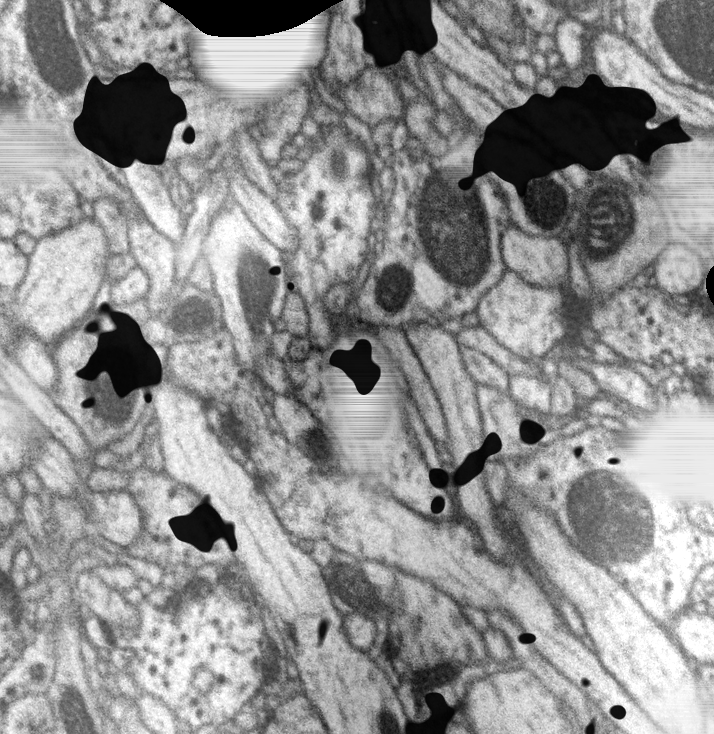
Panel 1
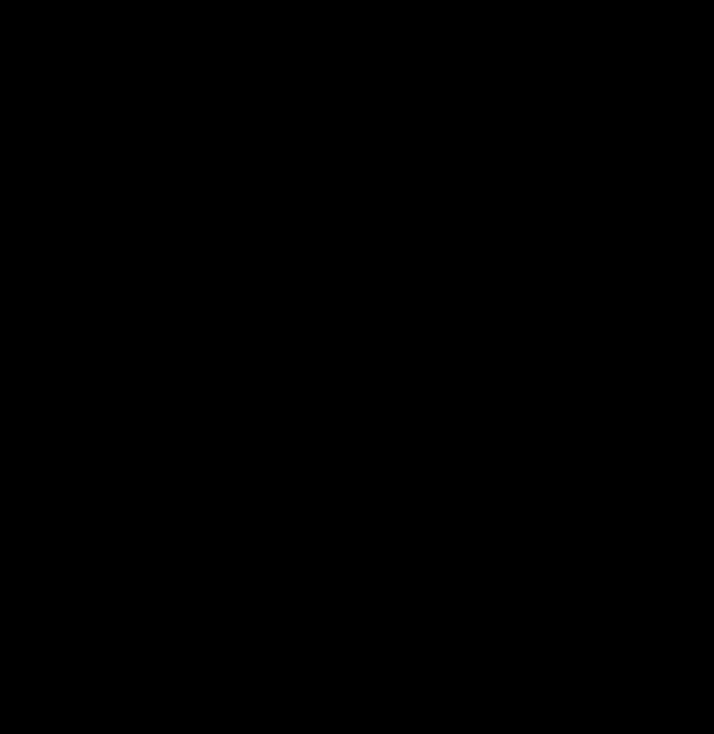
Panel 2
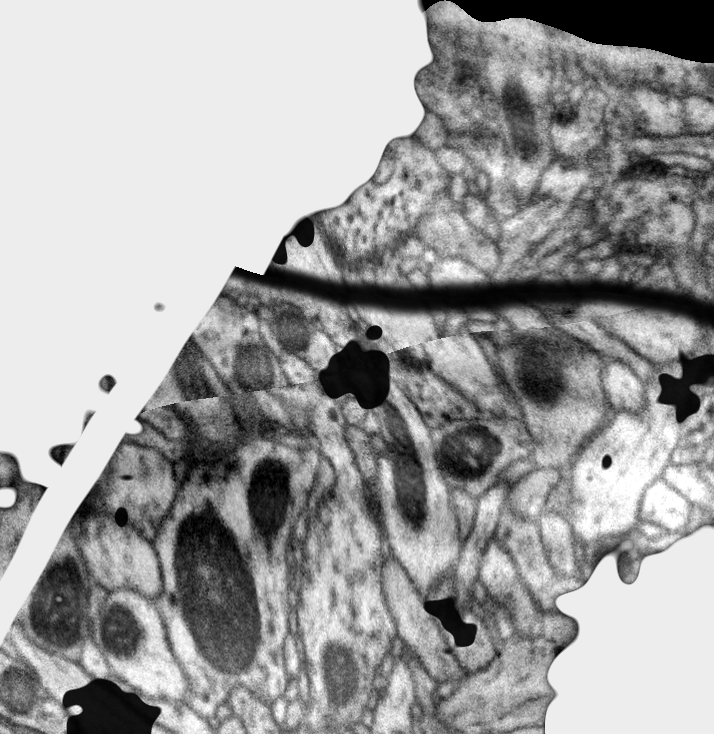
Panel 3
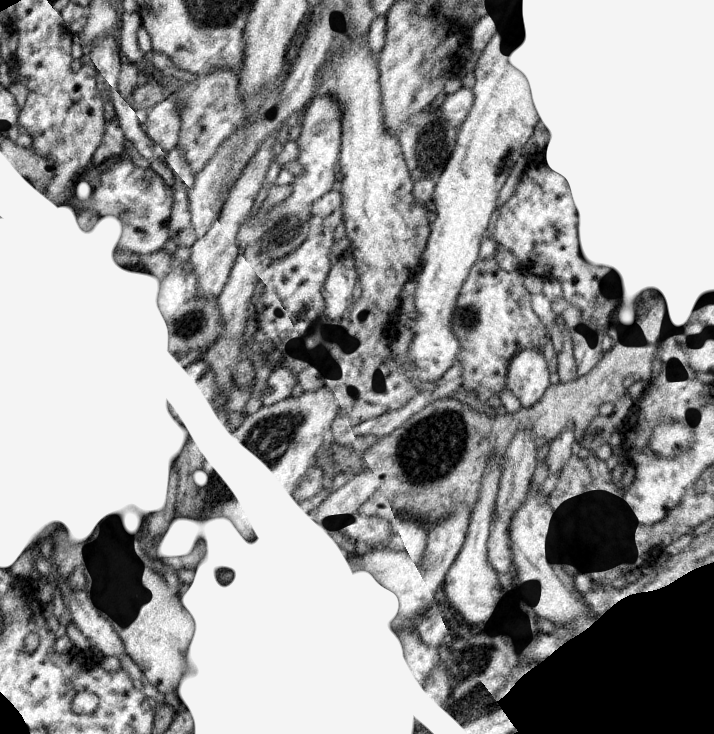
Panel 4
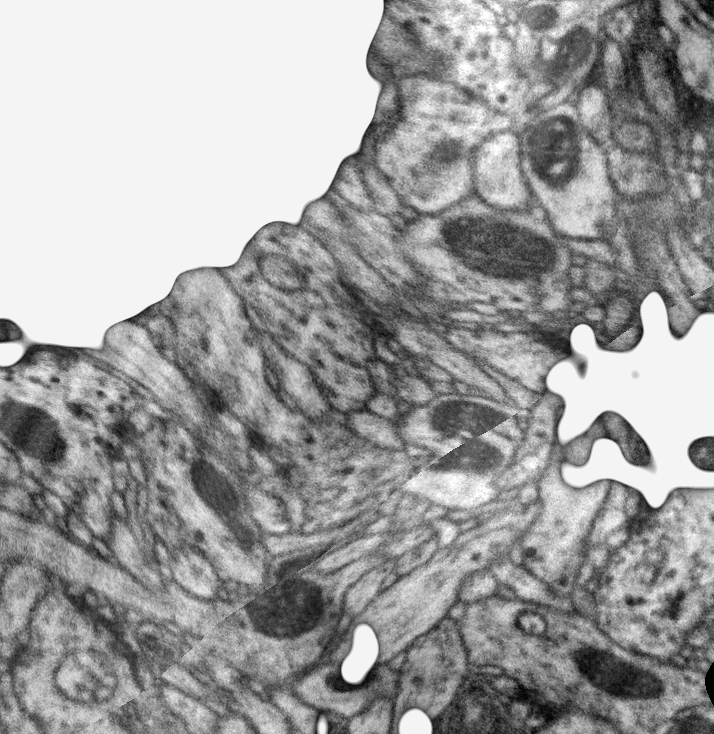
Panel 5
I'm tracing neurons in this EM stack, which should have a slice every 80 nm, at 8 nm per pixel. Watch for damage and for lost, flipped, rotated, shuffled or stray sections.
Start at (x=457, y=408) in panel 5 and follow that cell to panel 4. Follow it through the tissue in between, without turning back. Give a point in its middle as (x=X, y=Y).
(x=270, y=451)

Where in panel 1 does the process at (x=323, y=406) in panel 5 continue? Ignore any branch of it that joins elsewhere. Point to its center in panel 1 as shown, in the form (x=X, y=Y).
(x=297, y=425)

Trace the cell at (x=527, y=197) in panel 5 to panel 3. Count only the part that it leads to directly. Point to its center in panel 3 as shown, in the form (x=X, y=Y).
(x=114, y=552)

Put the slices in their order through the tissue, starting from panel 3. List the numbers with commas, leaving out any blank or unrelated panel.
3, 1, 4, 5

